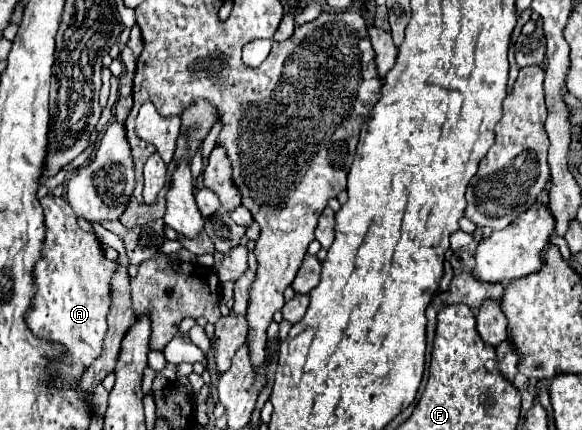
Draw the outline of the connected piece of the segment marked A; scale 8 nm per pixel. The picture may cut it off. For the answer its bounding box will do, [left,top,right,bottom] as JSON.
[25,195,117,387]

